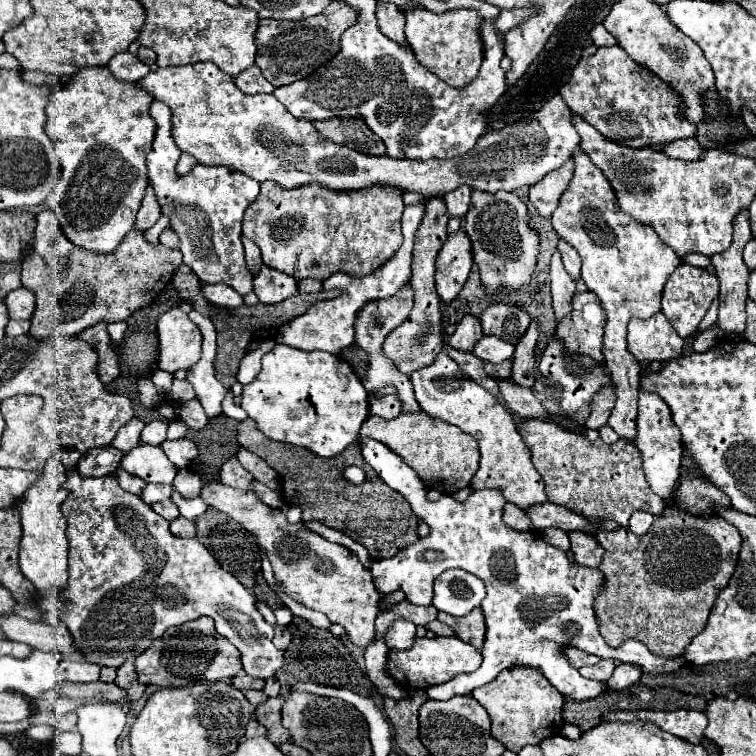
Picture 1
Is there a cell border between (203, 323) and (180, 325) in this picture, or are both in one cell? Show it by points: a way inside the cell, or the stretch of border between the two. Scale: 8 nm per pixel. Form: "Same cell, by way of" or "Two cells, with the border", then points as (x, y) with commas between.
Two cells, with the border (187, 371), (195, 366), (196, 361), (201, 359), (202, 354), (202, 334), (199, 328), (189, 320), (188, 314)

